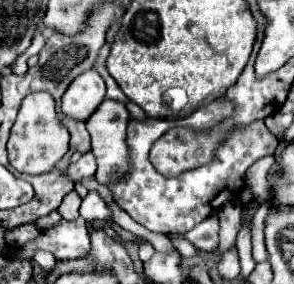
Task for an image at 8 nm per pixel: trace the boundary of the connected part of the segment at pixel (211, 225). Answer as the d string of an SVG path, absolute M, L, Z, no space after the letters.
M213 214L200 222L196 228L192 228L190 232L181 234L181 236L186 238L186 240L190 240L200 250L216 252L218 246L220 246L218 232L220 232L219 218L217 214Z

